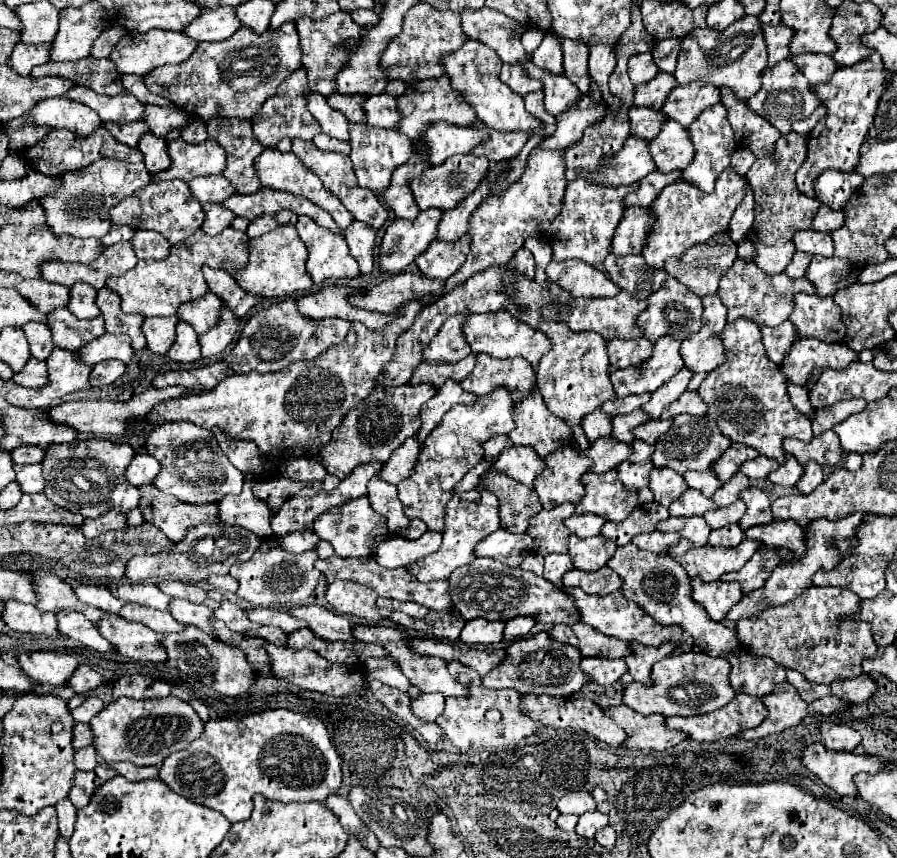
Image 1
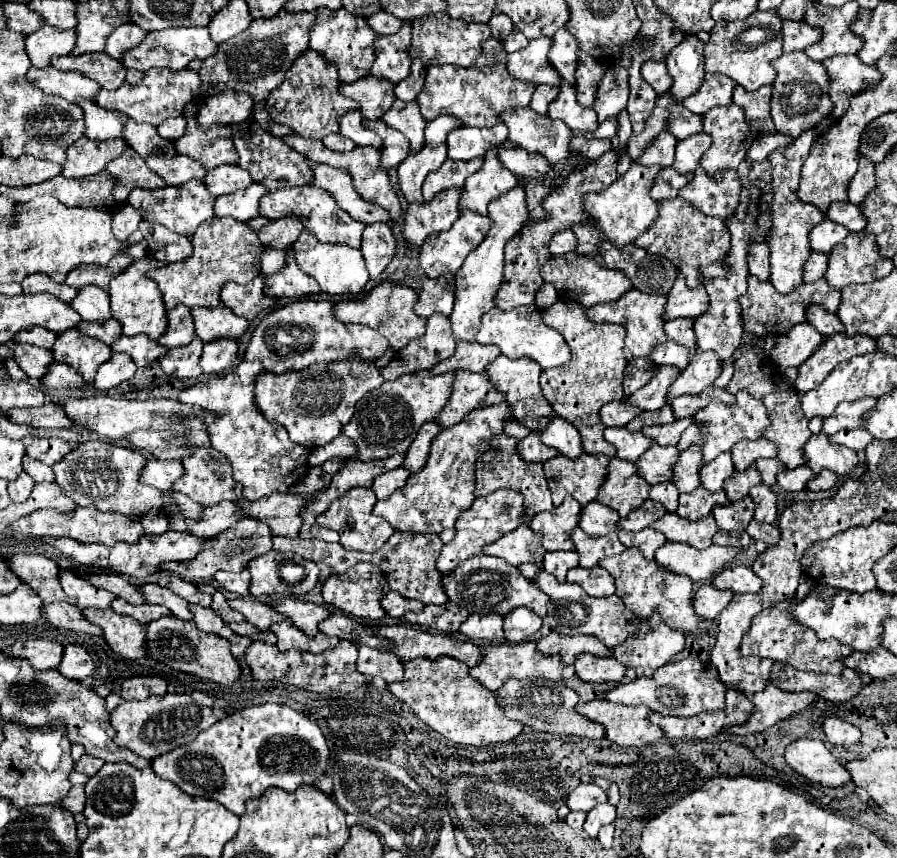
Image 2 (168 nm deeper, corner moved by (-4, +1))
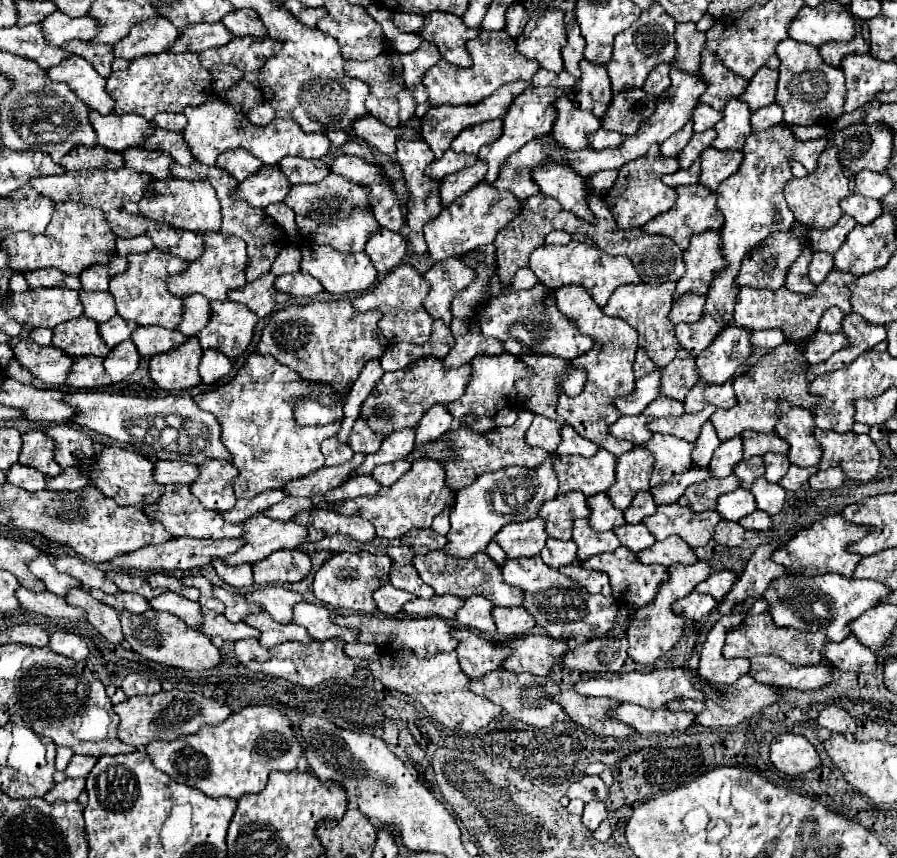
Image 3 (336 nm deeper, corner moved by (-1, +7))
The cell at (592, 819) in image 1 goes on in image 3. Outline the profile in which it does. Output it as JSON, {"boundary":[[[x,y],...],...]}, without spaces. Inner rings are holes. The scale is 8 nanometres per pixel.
{"boundary":[[[594,800],[594,802],[588,802],[588,804],[584,806],[582,822],[584,822],[584,826],[586,826],[588,830],[592,830],[592,832],[594,832],[594,830],[600,826],[600,822],[602,822],[602,820],[606,820],[606,818],[608,818],[608,810],[606,810],[604,802]]]}

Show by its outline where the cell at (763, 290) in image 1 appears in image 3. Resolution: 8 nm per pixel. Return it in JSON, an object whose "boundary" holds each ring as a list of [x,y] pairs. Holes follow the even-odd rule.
{"boundary":[[[832,270],[828,278],[816,288],[814,296],[800,296],[794,292],[788,292],[786,288],[780,290],[756,290],[756,288],[740,288],[736,296],[736,306],[734,306],[734,322],[738,326],[750,328],[750,330],[766,330],[766,328],[780,328],[790,342],[804,342],[808,336],[812,336],[818,328],[818,322],[822,314],[838,306],[844,314],[850,314],[850,292],[848,292],[848,282],[852,282],[854,276],[848,272]]]}

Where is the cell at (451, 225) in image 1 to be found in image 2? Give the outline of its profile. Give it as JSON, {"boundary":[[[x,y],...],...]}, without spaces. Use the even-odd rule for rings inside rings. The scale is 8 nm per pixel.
{"boundary":[[[487,150],[483,168],[477,174],[471,174],[471,178],[467,178],[463,186],[459,210],[475,210],[477,214],[487,216],[487,206],[495,198],[499,198],[499,194],[505,194],[515,186],[517,176],[511,174],[511,170],[503,168],[503,164],[497,158],[497,150]]]}

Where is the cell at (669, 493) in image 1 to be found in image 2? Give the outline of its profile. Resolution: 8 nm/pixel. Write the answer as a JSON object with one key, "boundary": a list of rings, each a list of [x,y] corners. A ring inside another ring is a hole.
{"boundary":[[[689,446],[679,454],[679,462],[675,462],[671,482],[677,486],[679,492],[691,492],[699,488],[699,468],[701,468],[701,446]]]}

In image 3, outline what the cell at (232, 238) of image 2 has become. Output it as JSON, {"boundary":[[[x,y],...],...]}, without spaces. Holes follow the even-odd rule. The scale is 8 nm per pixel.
{"boundary":[[[208,232],[208,234],[204,234],[204,256],[190,262],[188,270],[184,270],[180,274],[172,274],[168,278],[168,290],[180,298],[190,296],[190,294],[202,294],[208,300],[224,302],[224,300],[228,300],[228,290],[242,288],[246,284],[246,276],[244,276],[246,260],[248,260],[248,254],[246,254],[244,240],[240,240],[236,236],[224,238],[222,234]]]}

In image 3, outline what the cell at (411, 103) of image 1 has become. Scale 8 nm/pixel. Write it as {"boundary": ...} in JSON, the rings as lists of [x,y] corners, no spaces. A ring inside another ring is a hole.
{"boundary":[[[480,28],[478,36],[467,42],[467,50],[472,58],[470,68],[458,68],[448,64],[446,60],[440,60],[434,68],[430,68],[424,74],[424,86],[428,90],[428,102],[432,106],[440,104],[478,104],[480,100],[494,94],[502,84],[514,82],[514,80],[532,80],[540,64],[536,60],[528,60],[516,52],[516,38],[512,38],[506,30],[492,32]]]}

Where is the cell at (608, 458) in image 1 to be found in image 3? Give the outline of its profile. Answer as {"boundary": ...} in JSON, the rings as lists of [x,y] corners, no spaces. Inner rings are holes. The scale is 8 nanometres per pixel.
{"boundary":[[[620,416],[612,426],[610,426],[610,432],[612,436],[616,438],[622,438],[622,440],[630,440],[634,442],[636,446],[640,444],[646,444],[650,438],[652,438],[652,432],[646,428],[648,426],[648,416]]]}

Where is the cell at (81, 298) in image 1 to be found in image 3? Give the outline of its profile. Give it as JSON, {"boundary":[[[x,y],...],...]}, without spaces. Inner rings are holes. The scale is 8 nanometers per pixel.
{"boundary":[[[80,290],[80,302],[84,306],[84,316],[96,320],[96,322],[108,322],[112,316],[116,316],[114,298],[110,292],[84,292]]]}

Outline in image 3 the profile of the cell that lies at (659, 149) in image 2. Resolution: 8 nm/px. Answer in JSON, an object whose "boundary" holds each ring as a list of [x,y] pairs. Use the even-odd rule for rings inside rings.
{"boundary":[[[688,122],[684,128],[680,128],[680,132],[674,132],[668,140],[664,140],[664,144],[660,144],[660,152],[662,156],[678,156],[680,150],[688,144],[688,140],[692,138],[694,130],[692,130],[692,122]]]}

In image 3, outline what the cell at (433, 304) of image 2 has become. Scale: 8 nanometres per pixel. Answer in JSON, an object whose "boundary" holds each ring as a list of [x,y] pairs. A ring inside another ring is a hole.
{"boundary":[[[448,258],[436,262],[424,274],[424,278],[432,286],[424,300],[424,308],[434,320],[442,320],[446,326],[450,326],[450,304],[468,284],[476,280],[476,272],[470,266],[466,266],[460,258]]]}

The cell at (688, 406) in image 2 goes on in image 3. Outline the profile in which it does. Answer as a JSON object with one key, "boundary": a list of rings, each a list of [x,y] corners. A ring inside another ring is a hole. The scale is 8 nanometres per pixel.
{"boundary":[[[728,382],[728,384],[696,384],[684,400],[688,414],[696,414],[696,412],[704,410],[708,404],[712,404],[716,408],[736,406],[736,394],[732,388],[732,382]]]}

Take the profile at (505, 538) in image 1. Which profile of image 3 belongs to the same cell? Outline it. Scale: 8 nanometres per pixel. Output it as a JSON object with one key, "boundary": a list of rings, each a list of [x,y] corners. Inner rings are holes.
{"boundary":[[[540,516],[532,518],[528,522],[508,524],[494,536],[494,542],[498,542],[498,546],[510,558],[536,556],[544,548],[546,538],[548,538],[544,528],[546,528],[546,524]]]}

